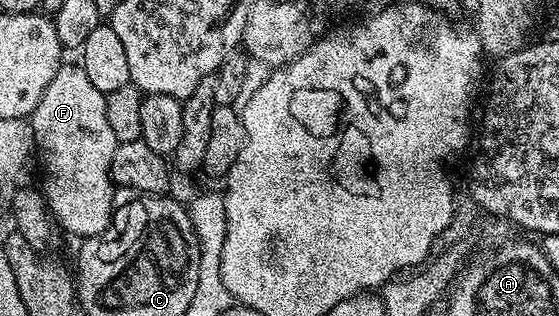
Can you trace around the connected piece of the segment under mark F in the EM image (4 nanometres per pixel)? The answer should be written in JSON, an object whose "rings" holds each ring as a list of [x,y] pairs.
{"rings":[[[64,63],[50,79],[50,87],[42,91],[42,99],[38,99],[38,107],[30,118],[34,145],[44,152],[44,169],[48,172],[43,193],[48,211],[55,224],[73,233],[76,239],[105,233],[114,212],[110,163],[118,142],[106,119],[104,95],[90,83],[80,63]]]}

